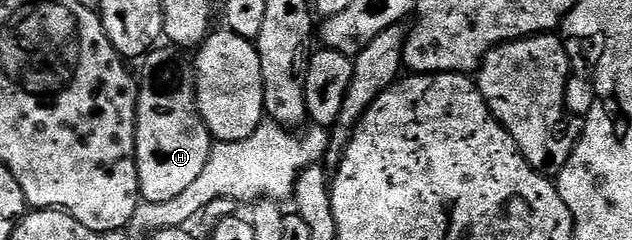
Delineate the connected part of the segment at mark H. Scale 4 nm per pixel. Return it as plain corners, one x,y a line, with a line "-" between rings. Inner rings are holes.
173,46
154,47
145,53
141,64
141,76
136,77
137,82
137,133
135,134
135,154
137,155
137,177
139,178
139,190
141,191
140,199
144,202
168,202
171,198
175,198
179,194
183,194
183,190
187,190
187,186
191,186
191,182
195,182
195,178
199,178
199,174
203,174
203,166
207,166
207,158
211,154
214,146
214,139
209,135
207,126
203,122
203,118
197,109
197,78
195,75
194,65
191,63
184,51
178,50

